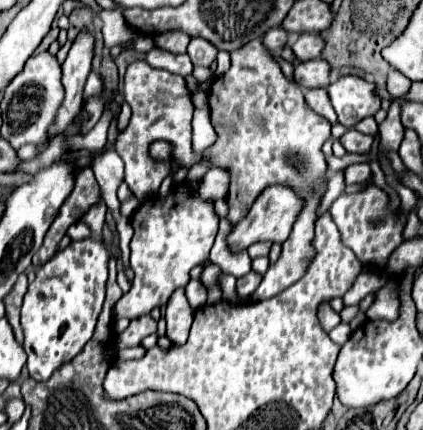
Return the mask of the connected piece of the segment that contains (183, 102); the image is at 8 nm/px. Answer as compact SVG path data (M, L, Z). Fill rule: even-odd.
M146 61L130 63L126 69L126 75L124 75L124 99L132 107L132 119L130 119L128 127L116 135L114 149L126 163L124 181L132 189L134 197L138 201L142 201L144 197L156 195L160 183L170 173L170 161L160 163L160 161L154 161L152 157L148 157L150 141L154 141L154 139L170 141L174 145L174 159L180 159L182 165L186 165L186 167L200 161L200 157L196 157L192 153L192 141L190 141L190 135L192 135L190 121L192 121L194 107L190 103L190 91L186 87L186 81L180 75L174 75L166 69L154 69Z

